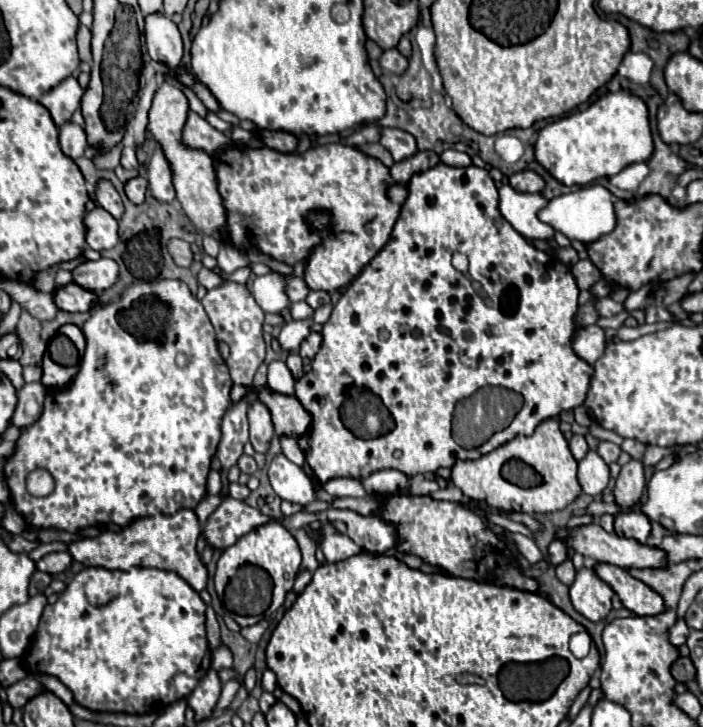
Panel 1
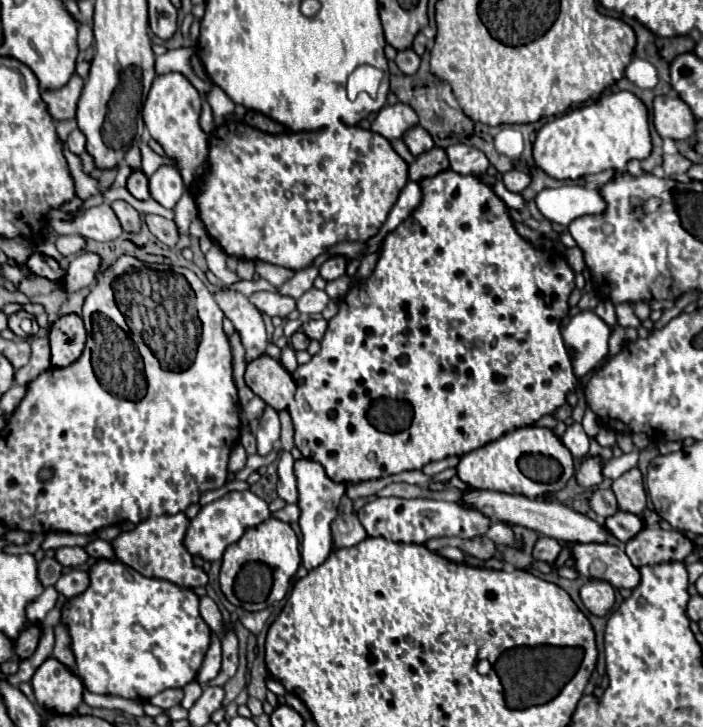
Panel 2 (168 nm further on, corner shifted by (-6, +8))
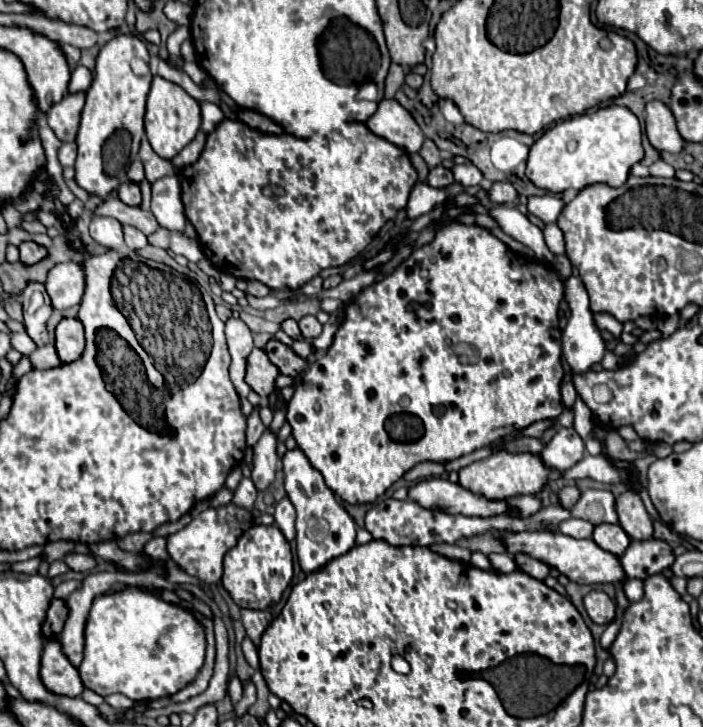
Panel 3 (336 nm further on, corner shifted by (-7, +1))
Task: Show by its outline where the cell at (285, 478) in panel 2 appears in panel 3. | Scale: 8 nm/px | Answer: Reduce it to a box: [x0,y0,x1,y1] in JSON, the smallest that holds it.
[275,497,295,541]

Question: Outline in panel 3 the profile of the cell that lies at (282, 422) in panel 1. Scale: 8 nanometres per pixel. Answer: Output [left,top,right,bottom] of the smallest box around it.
[247,349,279,399]

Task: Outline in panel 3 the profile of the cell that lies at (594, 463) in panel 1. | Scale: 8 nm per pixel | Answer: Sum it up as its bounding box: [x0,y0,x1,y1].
[559,485,581,509]

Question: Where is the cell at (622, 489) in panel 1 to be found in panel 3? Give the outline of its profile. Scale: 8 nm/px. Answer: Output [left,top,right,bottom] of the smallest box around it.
[615,487,653,541]

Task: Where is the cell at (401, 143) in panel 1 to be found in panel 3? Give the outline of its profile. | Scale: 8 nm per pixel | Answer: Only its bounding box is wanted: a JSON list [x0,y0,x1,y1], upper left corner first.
[419,139,441,167]

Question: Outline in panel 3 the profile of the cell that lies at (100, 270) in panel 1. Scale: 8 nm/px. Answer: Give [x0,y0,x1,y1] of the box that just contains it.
[45,261,85,309]

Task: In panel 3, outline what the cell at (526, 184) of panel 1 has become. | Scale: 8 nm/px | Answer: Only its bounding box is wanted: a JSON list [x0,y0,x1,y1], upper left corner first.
[489,181,517,203]

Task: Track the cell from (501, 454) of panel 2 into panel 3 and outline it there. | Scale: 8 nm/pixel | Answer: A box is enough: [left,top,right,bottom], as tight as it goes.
[459,449,551,499]

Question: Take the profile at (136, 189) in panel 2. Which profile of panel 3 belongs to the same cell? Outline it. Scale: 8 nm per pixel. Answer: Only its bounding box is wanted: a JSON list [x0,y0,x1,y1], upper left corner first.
[119,181,141,205]

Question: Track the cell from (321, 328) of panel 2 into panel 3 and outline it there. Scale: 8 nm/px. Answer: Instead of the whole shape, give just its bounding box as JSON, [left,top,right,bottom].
[299,315,321,339]

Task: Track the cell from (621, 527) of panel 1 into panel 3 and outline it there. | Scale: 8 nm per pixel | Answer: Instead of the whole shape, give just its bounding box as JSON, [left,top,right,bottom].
[593,523,631,557]

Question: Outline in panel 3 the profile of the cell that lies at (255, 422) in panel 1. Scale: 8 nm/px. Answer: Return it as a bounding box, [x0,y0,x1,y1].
[253,429,277,491]

